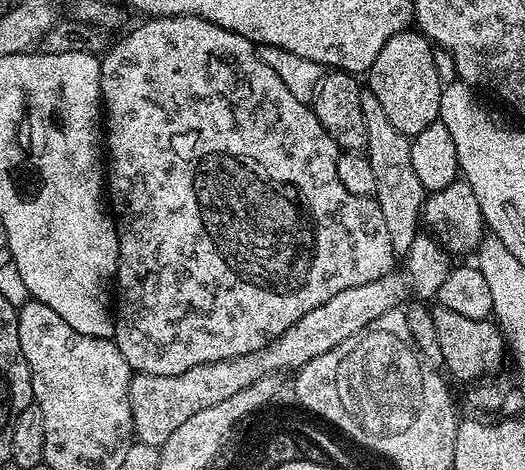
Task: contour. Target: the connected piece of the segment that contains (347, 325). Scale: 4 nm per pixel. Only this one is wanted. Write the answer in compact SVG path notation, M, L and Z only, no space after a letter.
M419 235L411 243L409 252L404 254L405 269L409 273L394 271L375 283L365 283L363 287L347 287L347 291L339 291L339 295L331 295L327 303L319 303L303 319L299 319L283 335L279 335L270 345L259 351L239 355L235 359L203 363L199 367L191 367L191 371L183 371L179 375L147 375L137 373L129 379L129 402L131 403L131 419L136 440L156 447L171 439L182 423L187 423L191 415L204 411L217 401L231 399L231 395L239 395L251 383L270 375L281 375L284 369L296 371L311 363L311 359L319 359L319 355L331 351L331 347L339 347L343 339L351 339L355 331L363 331L367 323L375 323L379 315L392 309L401 309L416 294L418 298L436 298L439 287L443 287L443 279L447 279L451 268L450 254L440 244L432 241L432 236Z

